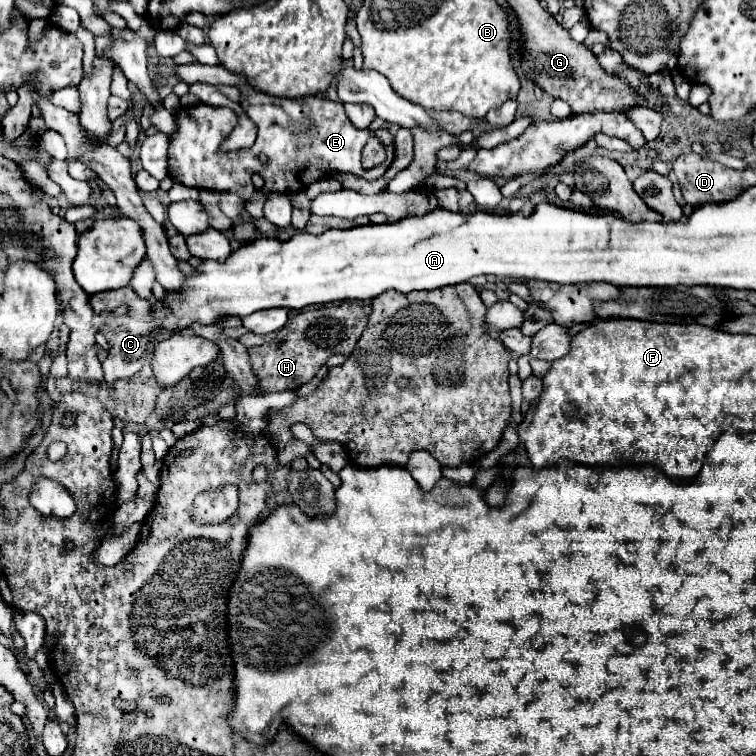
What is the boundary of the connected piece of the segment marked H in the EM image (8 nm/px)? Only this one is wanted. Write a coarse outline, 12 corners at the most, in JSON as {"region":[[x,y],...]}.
{"region":[[358,303],[298,313],[248,349],[260,389],[306,385],[350,355],[368,317]]}

